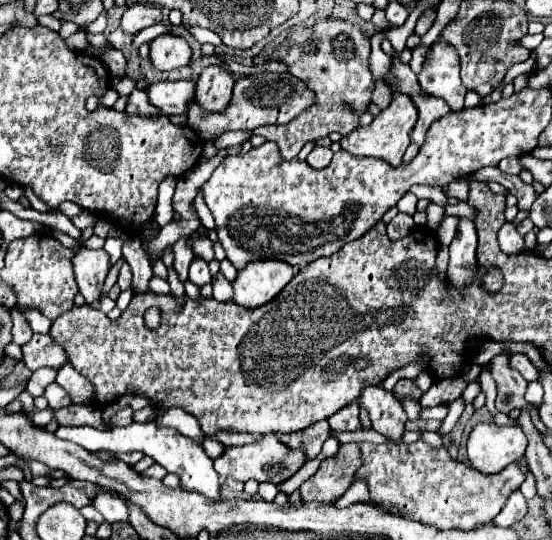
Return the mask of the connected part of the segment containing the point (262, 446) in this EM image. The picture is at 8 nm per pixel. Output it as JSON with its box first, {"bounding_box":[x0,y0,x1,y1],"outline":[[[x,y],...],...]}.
{"bounding_box":[213,435,307,485],"outline":[[[263,435],[257,443],[251,443],[251,445],[225,447],[223,455],[219,455],[213,463],[215,463],[215,471],[221,477],[233,477],[237,481],[247,481],[247,479],[271,481],[271,483],[279,485],[279,483],[287,481],[291,475],[295,475],[305,461],[307,461],[307,457],[303,451],[287,449],[287,445],[283,445],[275,435]]]}

